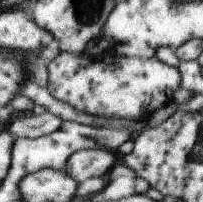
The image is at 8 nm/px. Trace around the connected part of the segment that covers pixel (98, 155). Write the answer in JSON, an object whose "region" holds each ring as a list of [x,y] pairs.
{"region":[[[105,148],[81,149],[67,159],[64,171],[80,184],[91,177],[105,175],[112,169],[114,162],[114,155]]]}

